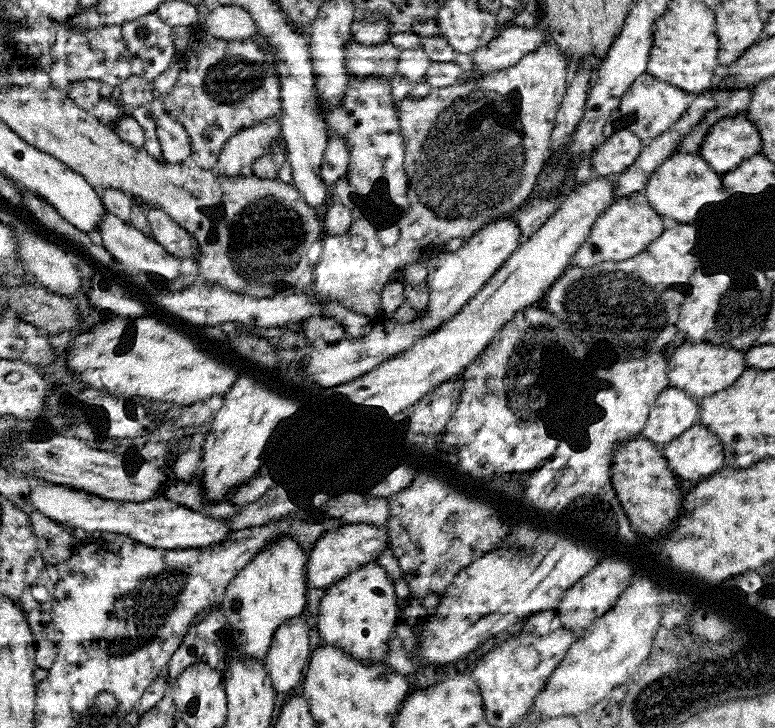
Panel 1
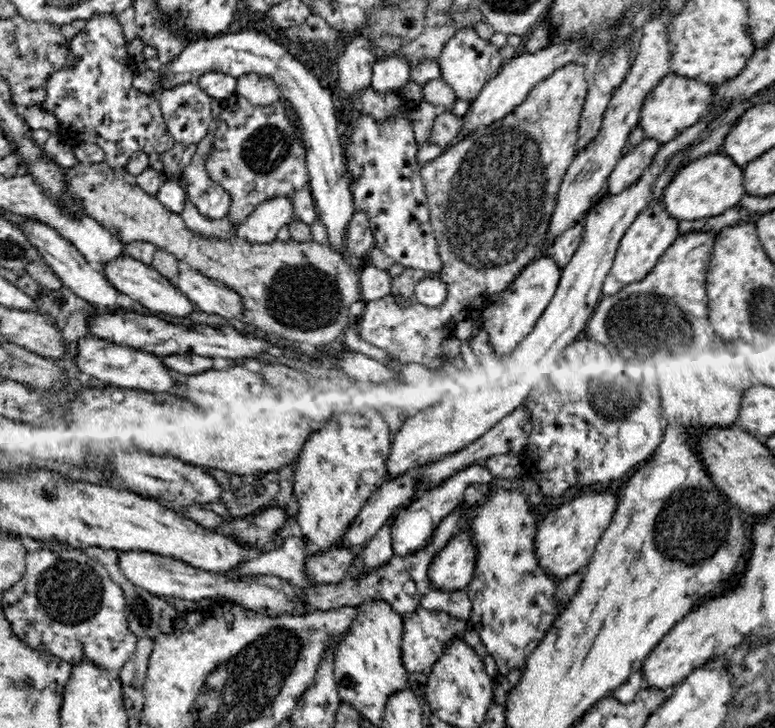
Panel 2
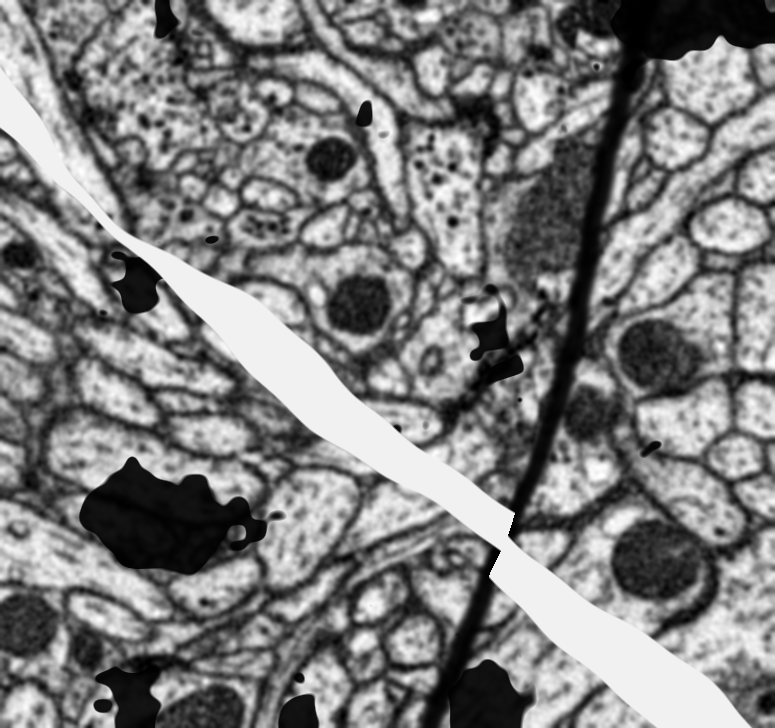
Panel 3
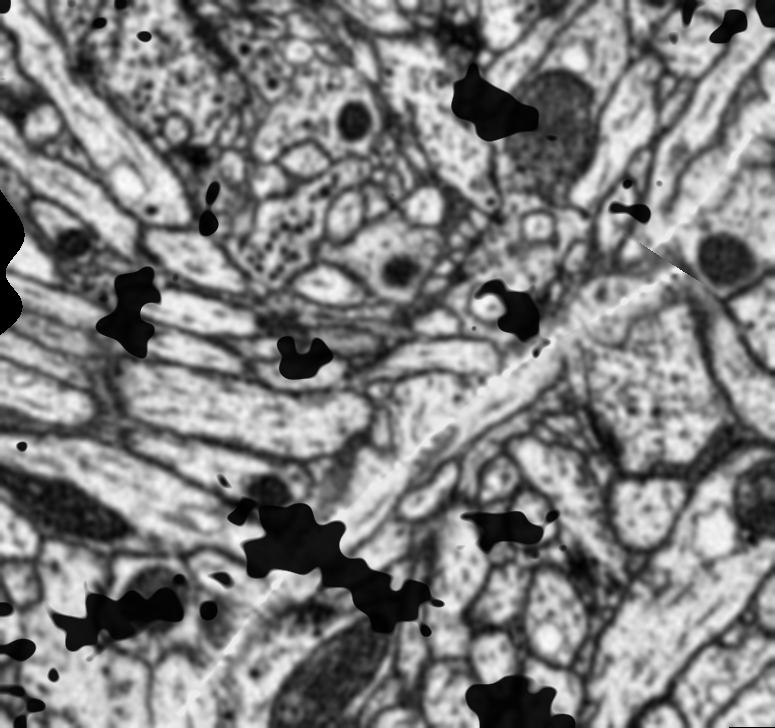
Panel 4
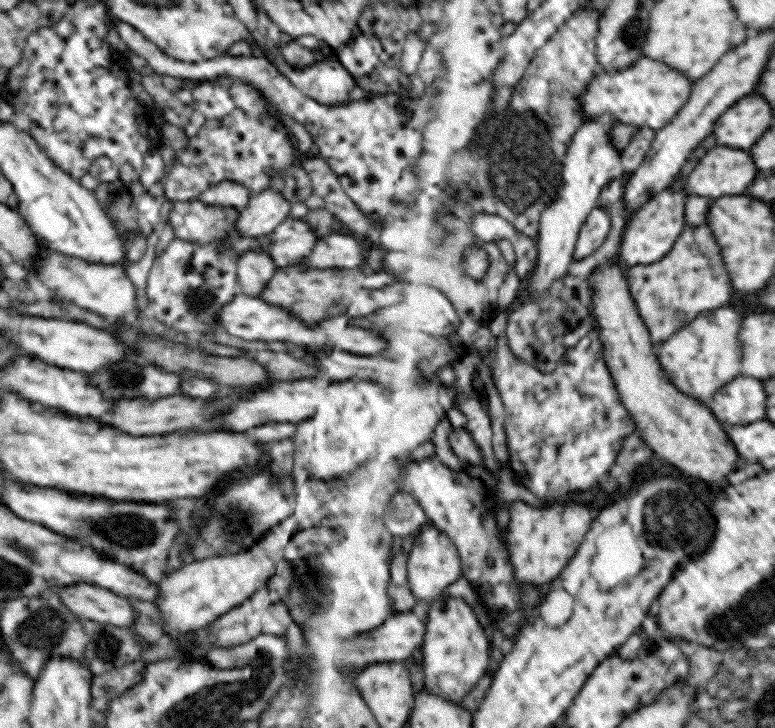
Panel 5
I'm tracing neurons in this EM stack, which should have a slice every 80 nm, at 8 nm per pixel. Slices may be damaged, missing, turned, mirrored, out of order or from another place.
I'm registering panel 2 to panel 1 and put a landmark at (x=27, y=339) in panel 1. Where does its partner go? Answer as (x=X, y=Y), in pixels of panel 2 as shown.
(x=43, y=406)

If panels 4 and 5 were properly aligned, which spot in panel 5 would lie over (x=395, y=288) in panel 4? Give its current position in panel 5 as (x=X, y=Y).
(x=311, y=324)

